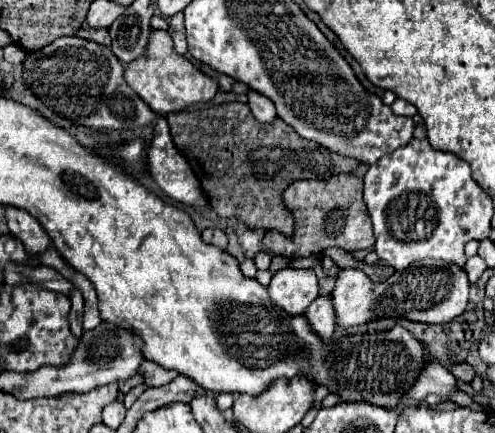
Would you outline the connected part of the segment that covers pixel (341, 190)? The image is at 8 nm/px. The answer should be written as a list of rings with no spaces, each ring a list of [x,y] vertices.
[[[337,174],[327,180],[295,180],[295,184],[283,192],[283,204],[295,220],[293,234],[285,236],[279,230],[269,230],[263,238],[265,248],[273,254],[291,258],[307,258],[331,246],[343,248],[347,252],[371,248],[375,244],[375,236],[371,218],[363,204],[361,188],[363,182],[353,174]]]

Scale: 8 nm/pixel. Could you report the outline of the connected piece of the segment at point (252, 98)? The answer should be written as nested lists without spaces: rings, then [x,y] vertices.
[[[249,92],[249,108],[251,112],[257,116],[259,122],[271,122],[277,118],[275,114],[275,106],[271,104],[271,100],[267,100],[265,96],[257,94],[257,92]]]

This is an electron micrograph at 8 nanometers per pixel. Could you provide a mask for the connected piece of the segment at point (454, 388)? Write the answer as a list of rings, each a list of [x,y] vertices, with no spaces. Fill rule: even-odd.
[[[431,362],[419,374],[419,380],[411,388],[409,396],[413,400],[425,400],[429,394],[435,394],[435,396],[443,398],[445,402],[449,402],[449,396],[453,396],[455,392],[459,392],[459,384],[457,384],[455,376],[445,366]]]

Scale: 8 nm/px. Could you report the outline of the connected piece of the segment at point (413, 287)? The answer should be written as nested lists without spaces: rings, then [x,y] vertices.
[[[419,260],[409,264],[405,270],[395,270],[391,278],[385,282],[373,282],[369,276],[365,276],[361,270],[341,270],[337,276],[337,284],[333,288],[333,304],[337,312],[337,324],[339,326],[355,326],[363,324],[375,318],[407,318],[415,322],[425,322],[425,324],[443,324],[451,322],[459,314],[463,314],[467,302],[469,302],[469,278],[463,268],[455,268],[455,264],[443,264],[441,260]]]

